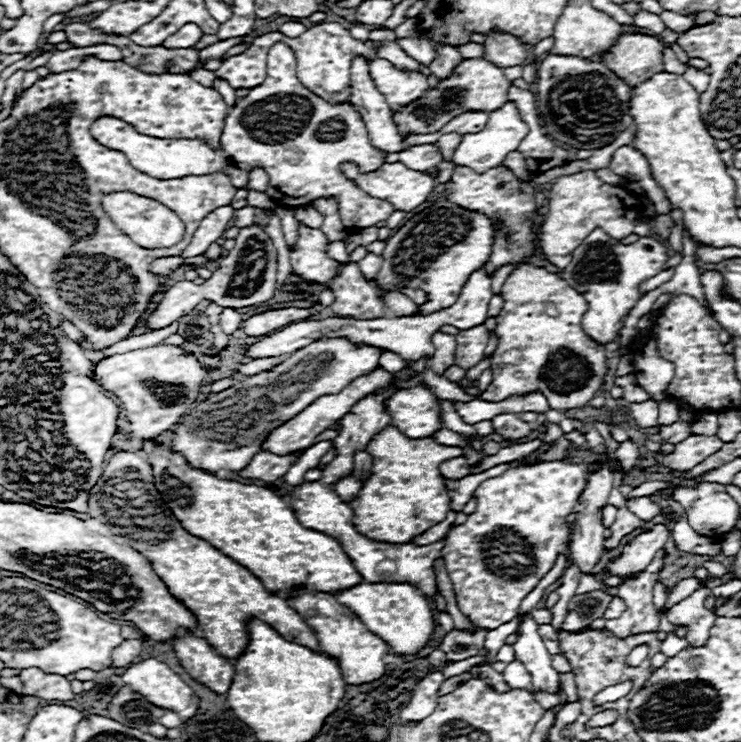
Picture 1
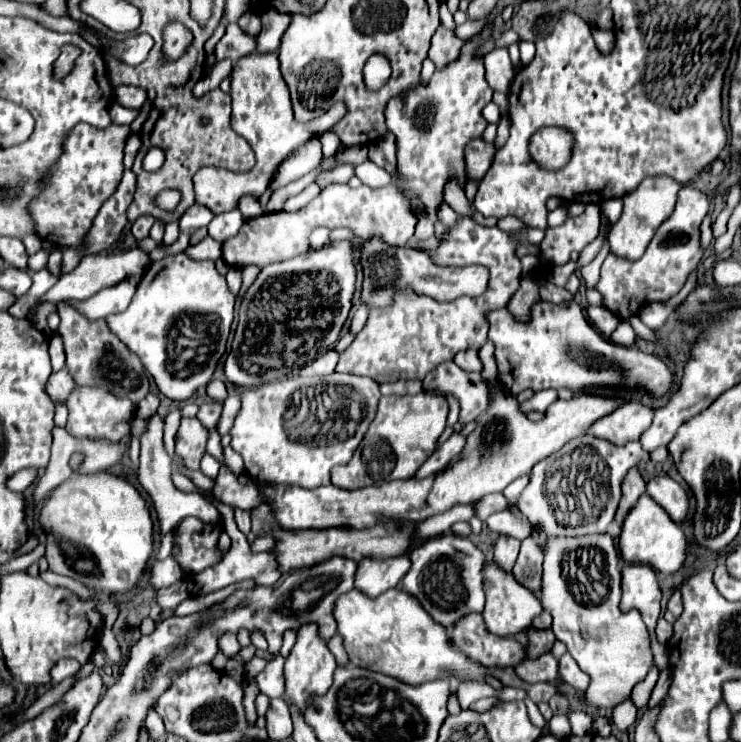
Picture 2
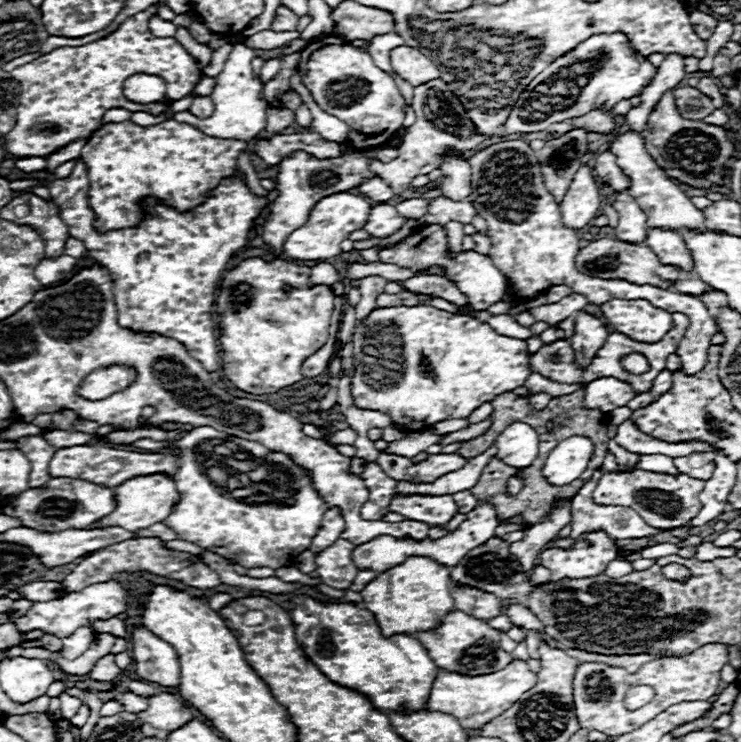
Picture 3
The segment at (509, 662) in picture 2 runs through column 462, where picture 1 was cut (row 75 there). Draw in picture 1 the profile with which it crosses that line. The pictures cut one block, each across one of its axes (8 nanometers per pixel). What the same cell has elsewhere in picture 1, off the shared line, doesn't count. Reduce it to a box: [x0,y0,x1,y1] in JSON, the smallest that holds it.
[602,34,664,88]

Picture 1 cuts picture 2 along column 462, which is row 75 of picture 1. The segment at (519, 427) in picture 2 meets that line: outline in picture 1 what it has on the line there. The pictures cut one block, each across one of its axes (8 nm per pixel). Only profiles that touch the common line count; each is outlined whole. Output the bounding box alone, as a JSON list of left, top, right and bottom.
[392,58,510,138]

